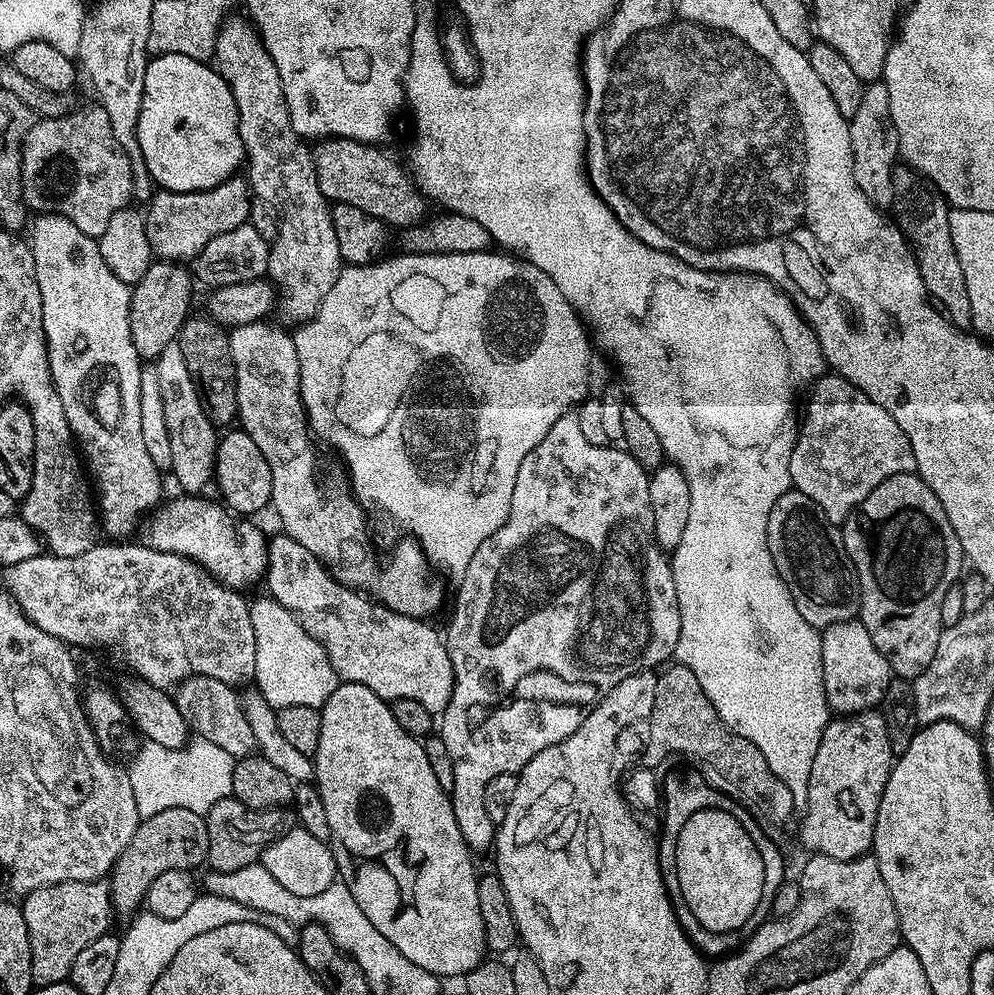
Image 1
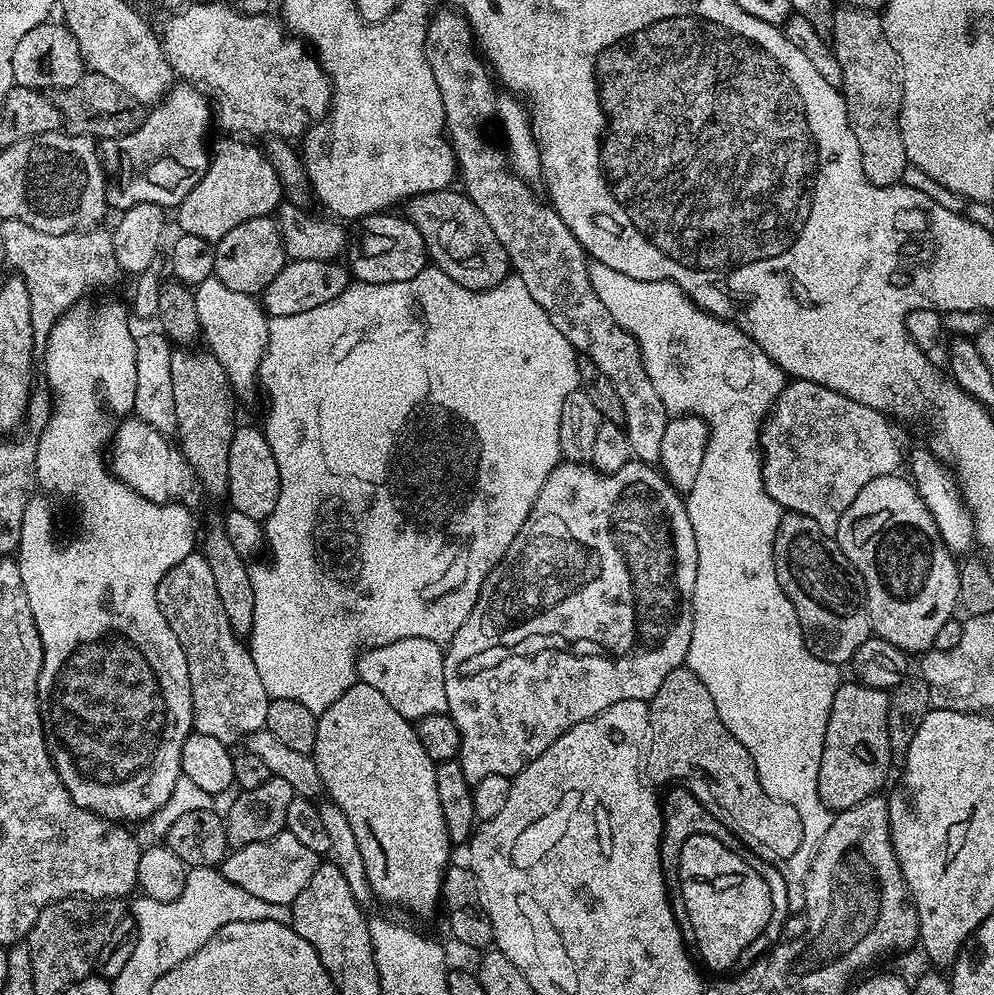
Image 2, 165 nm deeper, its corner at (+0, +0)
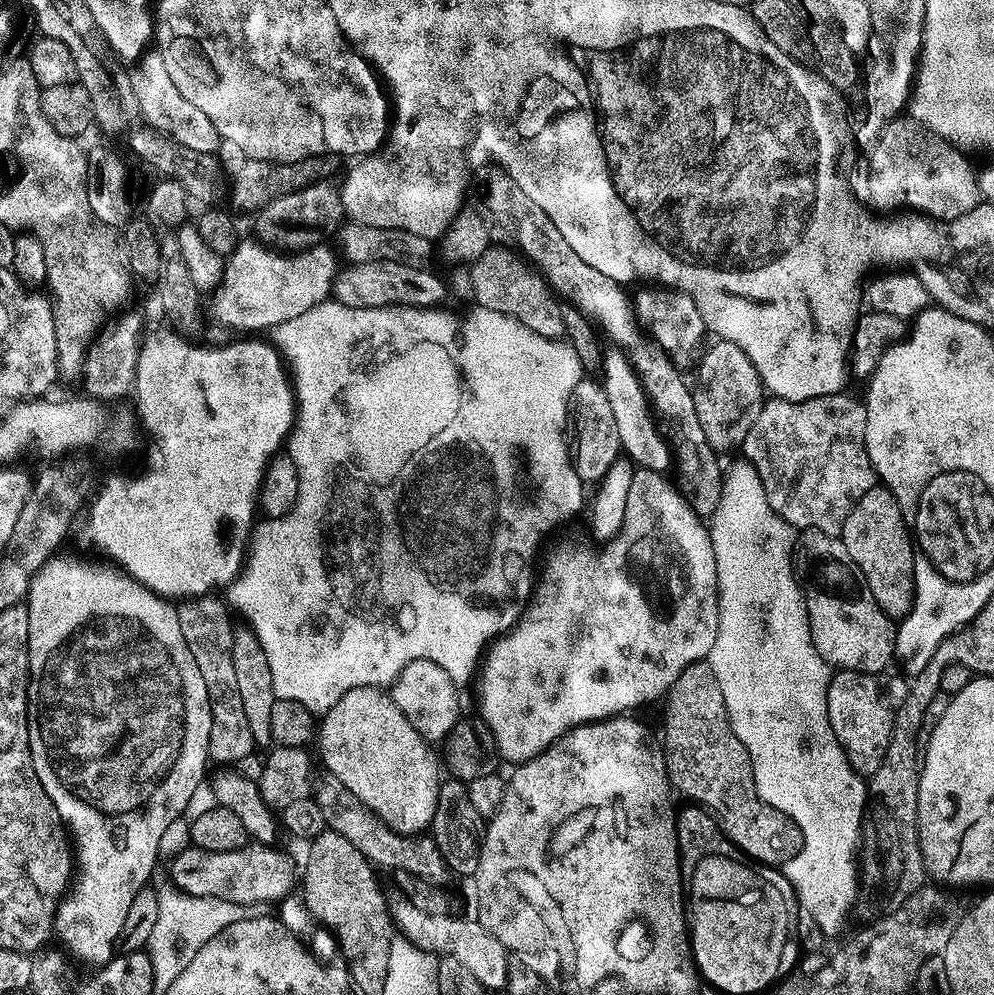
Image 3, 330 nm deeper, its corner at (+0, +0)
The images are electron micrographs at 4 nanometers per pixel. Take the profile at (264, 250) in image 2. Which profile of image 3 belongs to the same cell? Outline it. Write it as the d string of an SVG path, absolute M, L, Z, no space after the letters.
M326 182L308 184L296 192L287 192L260 209L256 220L256 232L261 236L269 249L279 250L284 254L299 254L309 248L317 247L327 228L335 229L344 216L344 208L340 205L340 197Z

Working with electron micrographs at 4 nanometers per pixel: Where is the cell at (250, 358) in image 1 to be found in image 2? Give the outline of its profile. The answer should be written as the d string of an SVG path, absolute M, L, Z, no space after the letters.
M218 279L204 280L195 285L198 302L198 322L202 340L207 351L222 362L222 370L226 370L226 378L230 378L230 386L241 401L252 400L258 396L260 367L268 341L268 321L261 301L256 296L238 294L238 290L230 290L230 286L222 286Z

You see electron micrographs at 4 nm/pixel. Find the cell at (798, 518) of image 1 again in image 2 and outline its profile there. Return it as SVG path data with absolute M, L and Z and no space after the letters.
M785 511L774 538L774 566L778 582L798 614L810 654L814 654L814 658L822 658L822 662L837 666L851 662L858 646L873 635L872 623L864 580L846 554L842 554L835 539L822 534L814 518Z

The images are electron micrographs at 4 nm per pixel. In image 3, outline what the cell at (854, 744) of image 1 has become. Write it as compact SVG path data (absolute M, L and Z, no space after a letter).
M837 671L828 683L830 726L846 754L850 767L859 776L873 776L890 742L893 705L888 705L875 675L866 672Z

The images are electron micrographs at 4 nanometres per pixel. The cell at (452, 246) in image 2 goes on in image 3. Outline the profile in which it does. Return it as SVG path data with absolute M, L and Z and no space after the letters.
M489 246L482 255L472 261L472 273L469 274L468 280L472 283L472 296L477 300L475 303L491 312L506 314L522 322L522 326L530 326L530 330L538 334L555 337L562 316L561 313L552 312L557 304L553 293L544 283L543 276L533 271L511 247L508 248Z

